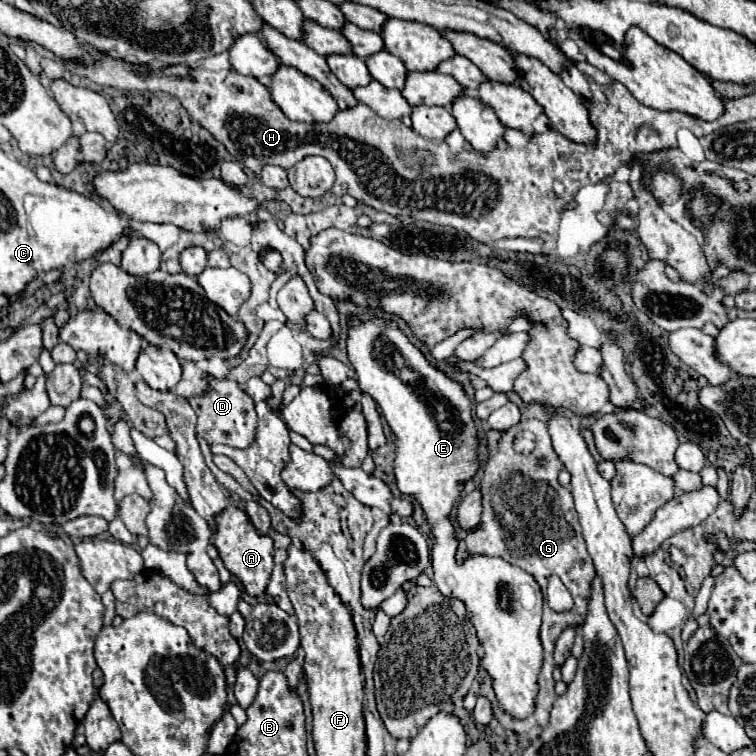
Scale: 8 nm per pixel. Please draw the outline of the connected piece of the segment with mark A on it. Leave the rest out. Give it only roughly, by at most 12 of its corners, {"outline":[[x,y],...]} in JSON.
{"outline":[[241,499],[215,515],[213,545],[249,597],[265,593],[273,539]]}

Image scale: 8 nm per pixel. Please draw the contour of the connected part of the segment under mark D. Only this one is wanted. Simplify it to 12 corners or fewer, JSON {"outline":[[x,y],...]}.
{"outline":[[207,377],[189,397],[197,433],[211,445],[247,449],[257,413],[239,383]]}

